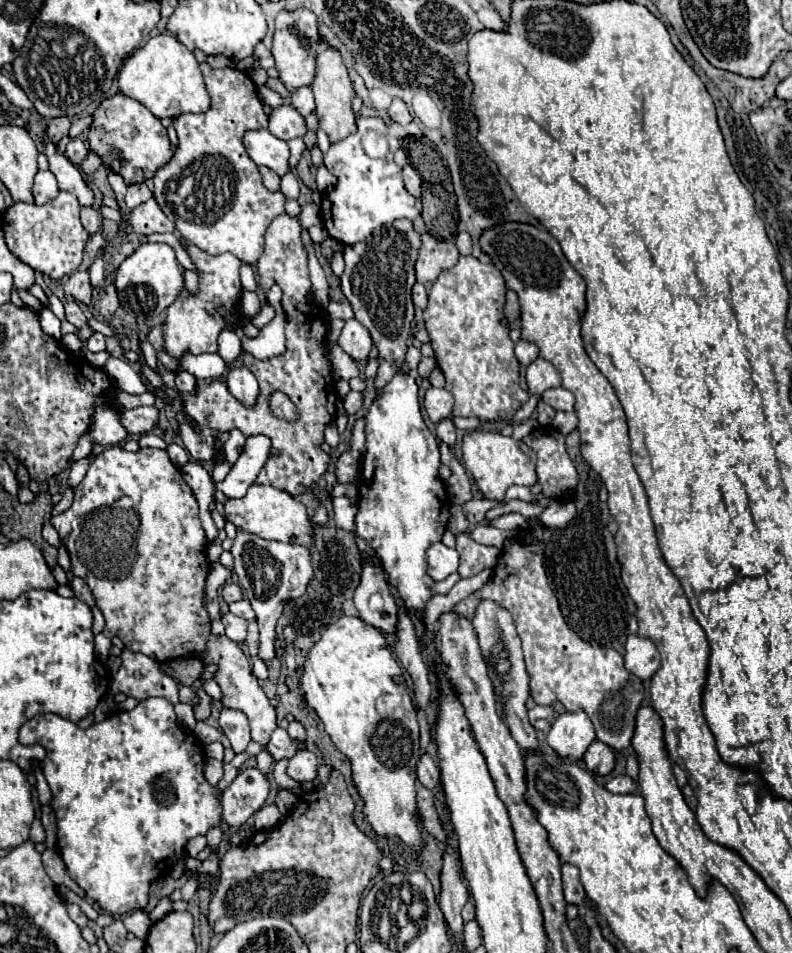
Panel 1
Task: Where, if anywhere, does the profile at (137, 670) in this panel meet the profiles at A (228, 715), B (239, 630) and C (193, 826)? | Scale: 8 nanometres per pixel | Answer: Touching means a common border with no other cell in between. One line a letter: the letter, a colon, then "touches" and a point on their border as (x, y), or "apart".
A: apart
B: apart
C: touches (158, 696)

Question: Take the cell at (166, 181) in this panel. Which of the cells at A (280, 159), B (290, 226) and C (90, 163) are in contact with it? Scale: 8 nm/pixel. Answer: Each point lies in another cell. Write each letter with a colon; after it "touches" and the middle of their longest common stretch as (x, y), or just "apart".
A: touches (244, 146)
B: touches (264, 236)
C: apart

